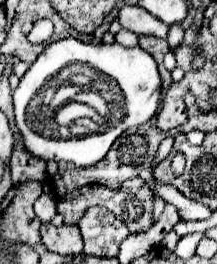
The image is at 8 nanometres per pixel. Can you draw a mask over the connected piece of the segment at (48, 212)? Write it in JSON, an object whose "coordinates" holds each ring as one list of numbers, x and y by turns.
{"coordinates":[[42,193,34,203,34,211,43,222,50,222,57,215,57,197,53,193]]}

